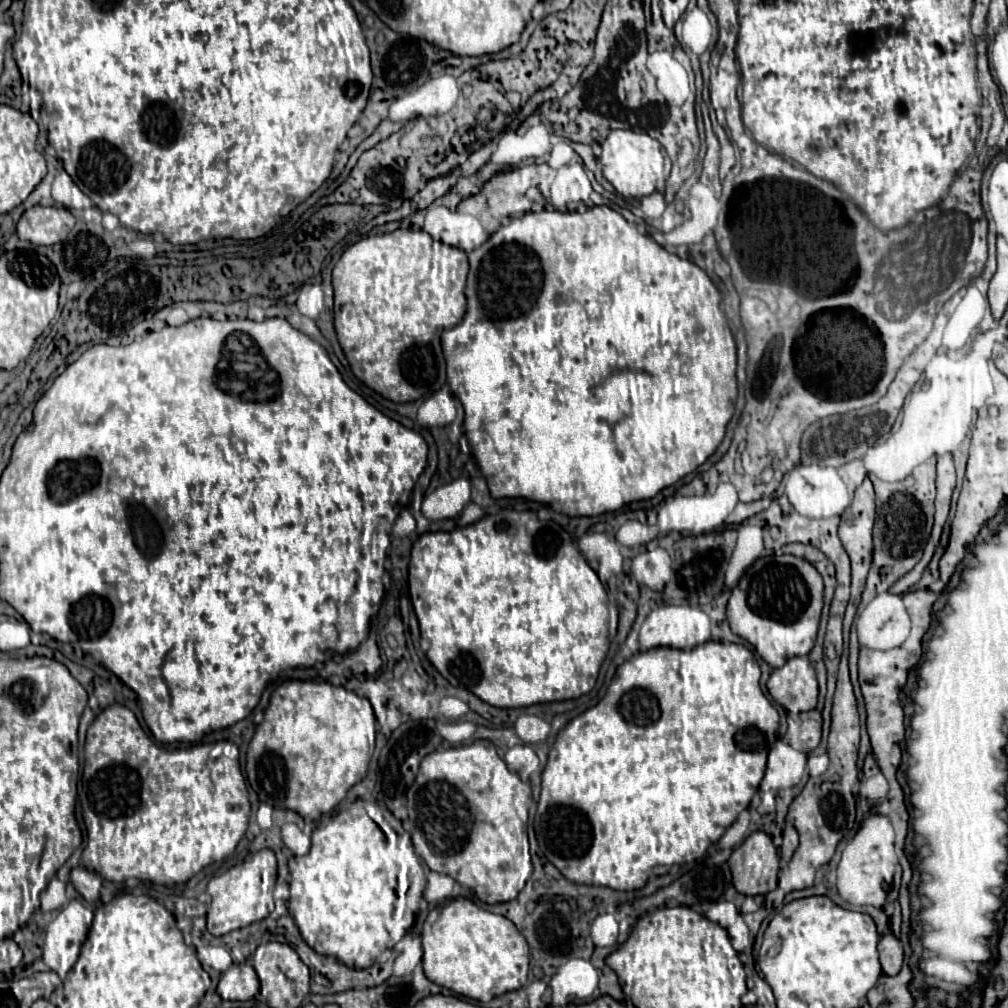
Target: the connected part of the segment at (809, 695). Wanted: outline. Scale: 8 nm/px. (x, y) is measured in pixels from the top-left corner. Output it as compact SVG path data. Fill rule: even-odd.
M804 656L802 658L792 658L782 668L776 668L770 674L770 680L768 680L766 686L768 686L770 696L780 706L784 706L788 712L806 712L806 710L814 710L816 708L816 700L818 700L816 672L814 672L814 666Z

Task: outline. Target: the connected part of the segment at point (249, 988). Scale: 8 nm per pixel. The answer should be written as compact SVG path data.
M234 964L230 966L218 982L218 994L224 1000L252 1000L260 990L260 980L252 968L252 964Z

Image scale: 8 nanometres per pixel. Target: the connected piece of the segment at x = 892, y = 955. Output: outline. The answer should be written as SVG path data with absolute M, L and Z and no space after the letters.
M882 936L880 944L878 944L878 952L880 952L880 964L882 964L882 972L886 976L896 976L902 968L902 960L904 960L904 950L902 944L892 936Z

